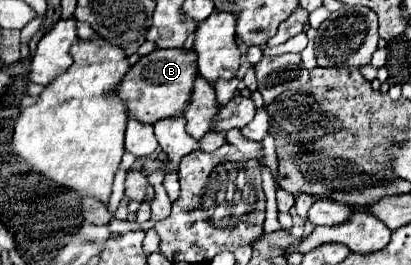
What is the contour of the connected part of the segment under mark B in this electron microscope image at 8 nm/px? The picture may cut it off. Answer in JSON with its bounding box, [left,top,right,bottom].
[117,48,199,124]

